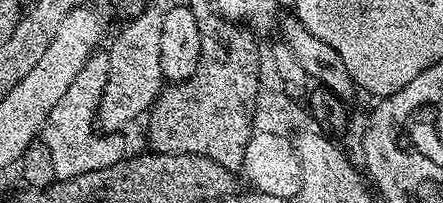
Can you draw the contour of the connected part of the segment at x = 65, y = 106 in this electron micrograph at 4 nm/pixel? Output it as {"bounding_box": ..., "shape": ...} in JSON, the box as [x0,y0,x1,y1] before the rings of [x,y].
{"bounding_box":[40,51,120,178],"shape":[[[95,51],[86,60],[86,66],[72,79],[72,87],[64,91],[64,99],[52,107],[46,126],[42,128],[40,139],[52,151],[52,167],[55,178],[79,177],[97,169],[107,169],[120,160],[120,153],[114,149],[94,149],[96,118],[100,97],[104,95],[104,83],[108,83],[109,52]]]}

